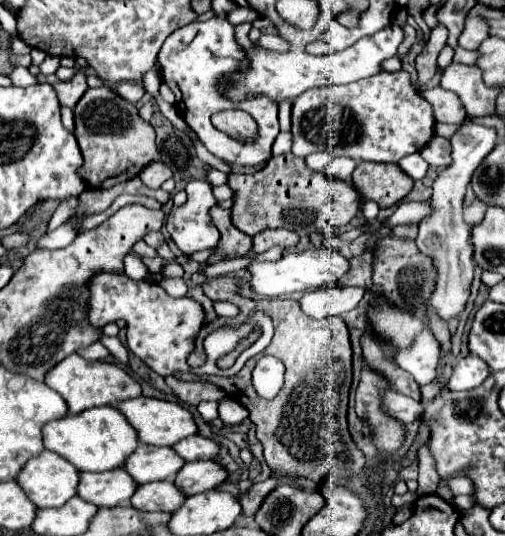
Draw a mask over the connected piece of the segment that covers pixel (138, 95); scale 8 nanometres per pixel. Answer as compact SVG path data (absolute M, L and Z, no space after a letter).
M123 82L123 84L119 84L117 86L117 92L125 98L125 100L129 100L129 102L139 102L141 98L143 98L143 94L145 94L145 86L143 84L137 84L137 82Z

